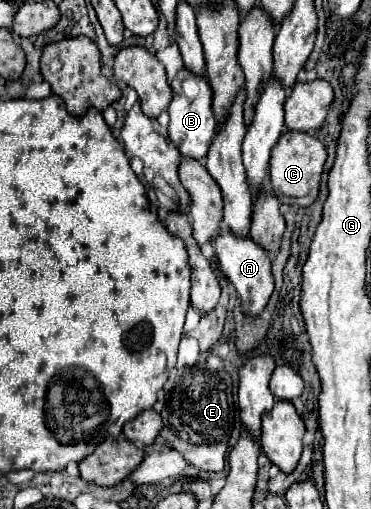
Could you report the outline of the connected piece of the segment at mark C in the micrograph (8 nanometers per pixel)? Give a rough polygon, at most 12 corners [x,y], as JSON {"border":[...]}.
{"border":[[284,132],[272,148],[270,182],[290,206],[318,198],[326,148]]}

